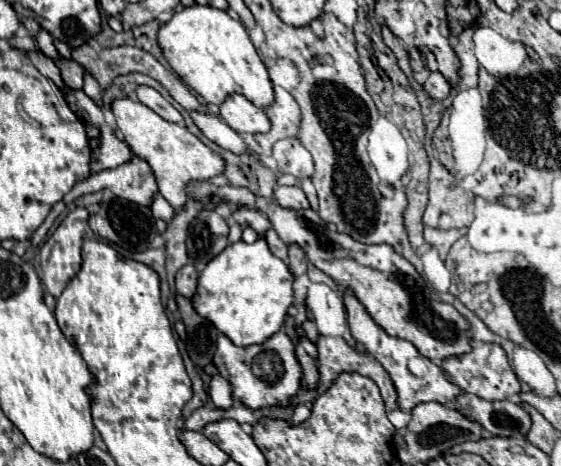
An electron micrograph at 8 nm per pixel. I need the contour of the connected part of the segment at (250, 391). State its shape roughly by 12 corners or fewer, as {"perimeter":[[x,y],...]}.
{"perimeter":[[286,333],[274,337],[284,373],[266,383],[246,347],[218,337],[214,365],[250,409],[288,405],[302,369]]}

